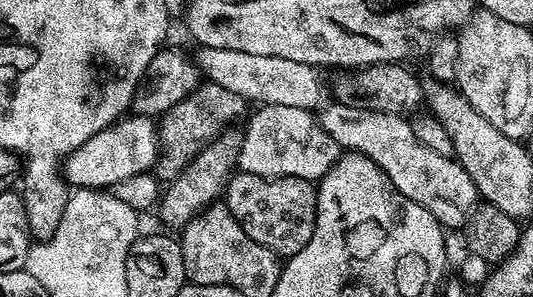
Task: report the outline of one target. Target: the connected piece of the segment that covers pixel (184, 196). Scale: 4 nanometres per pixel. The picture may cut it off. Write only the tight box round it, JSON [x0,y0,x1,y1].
[156,129,241,229]

